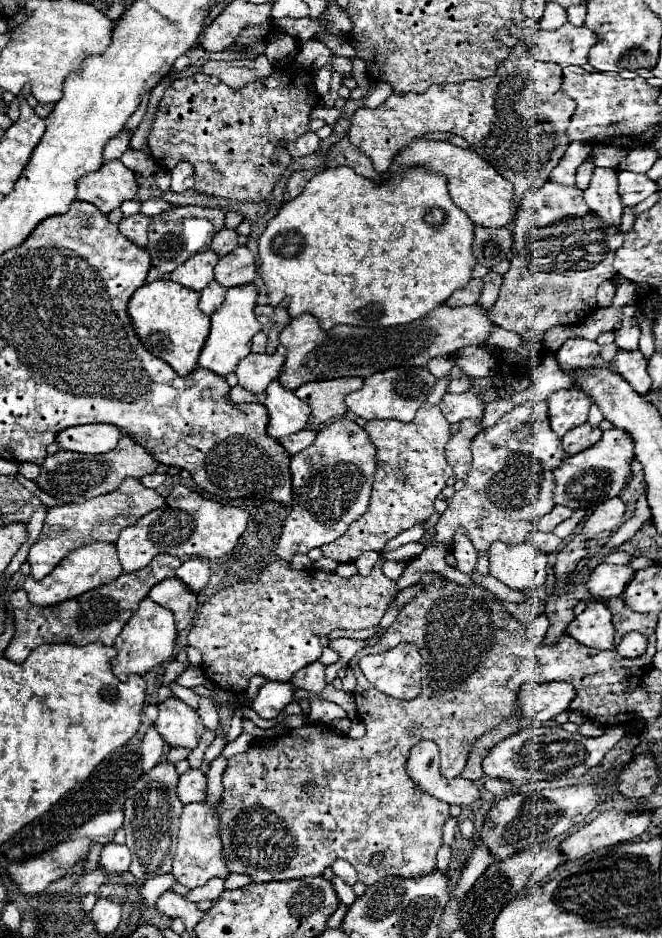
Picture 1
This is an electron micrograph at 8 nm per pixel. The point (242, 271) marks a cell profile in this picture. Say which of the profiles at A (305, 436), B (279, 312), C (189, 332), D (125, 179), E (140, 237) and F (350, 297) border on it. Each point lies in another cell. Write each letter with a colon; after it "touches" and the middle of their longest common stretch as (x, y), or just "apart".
A: apart
B: apart
C: apart
D: apart
E: apart
F: touches (256, 264)

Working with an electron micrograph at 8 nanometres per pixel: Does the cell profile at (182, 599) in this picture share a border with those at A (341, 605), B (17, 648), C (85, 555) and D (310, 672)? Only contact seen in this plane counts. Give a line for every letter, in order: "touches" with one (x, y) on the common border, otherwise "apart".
A: touches (193, 617)
B: touches (158, 582)
C: apart
D: apart

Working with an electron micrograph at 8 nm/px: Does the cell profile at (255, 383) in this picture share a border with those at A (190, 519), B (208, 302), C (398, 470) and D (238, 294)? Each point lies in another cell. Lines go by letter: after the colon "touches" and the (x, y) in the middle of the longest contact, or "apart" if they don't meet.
A: apart
B: apart
C: apart
D: touches (240, 360)

